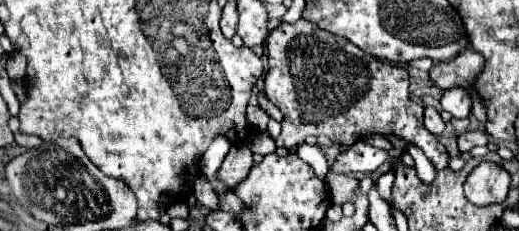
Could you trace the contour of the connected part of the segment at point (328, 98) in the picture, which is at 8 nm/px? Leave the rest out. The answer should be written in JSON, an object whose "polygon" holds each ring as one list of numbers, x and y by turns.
{"polygon":[[302,18,294,24,284,22,276,26,266,38,266,48,268,48,268,74,264,80,266,96,284,114,284,120,280,122,282,132,276,138,276,148,294,148,302,144,308,136,320,136,320,134,328,136,334,144,340,146,352,146,364,134,382,134,382,136,398,136,410,144,416,144,418,148,424,150,424,154,432,160,432,164,438,170,448,166,448,152,436,140,436,136,428,134,428,130,422,124,424,108,412,102,408,96,406,68,372,58,370,54,358,50,352,42,328,34,326,30,320,30,318,26]]}

